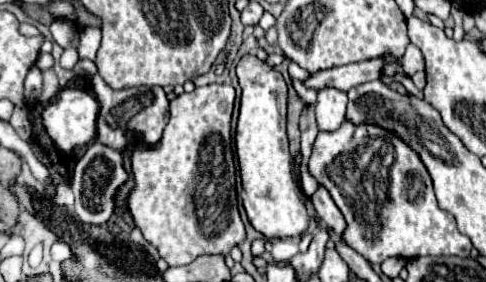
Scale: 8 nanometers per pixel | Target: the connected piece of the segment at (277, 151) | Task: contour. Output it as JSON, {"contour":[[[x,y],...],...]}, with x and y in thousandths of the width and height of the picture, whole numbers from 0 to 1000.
{"contour":[[[500,195],[488,223],[496,301],[496,394],[484,472],[488,571],[496,606],[496,713],[521,812],[545,840],[619,840],[632,819],[636,762],[615,699],[599,606],[595,493],[586,465],[593,301],[578,259],[549,238],[525,195]]]}

